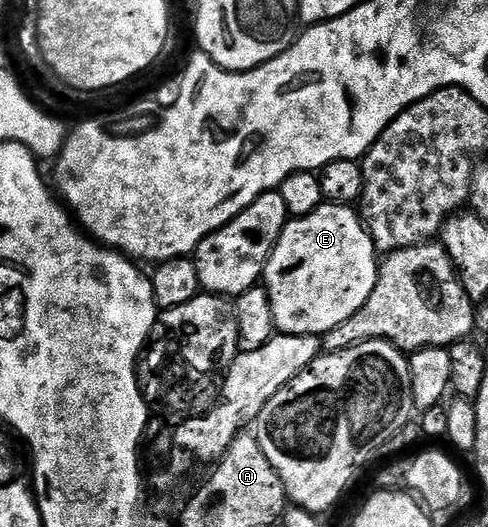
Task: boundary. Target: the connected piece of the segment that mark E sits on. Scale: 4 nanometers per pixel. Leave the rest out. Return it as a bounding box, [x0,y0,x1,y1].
[262,202,377,337]

